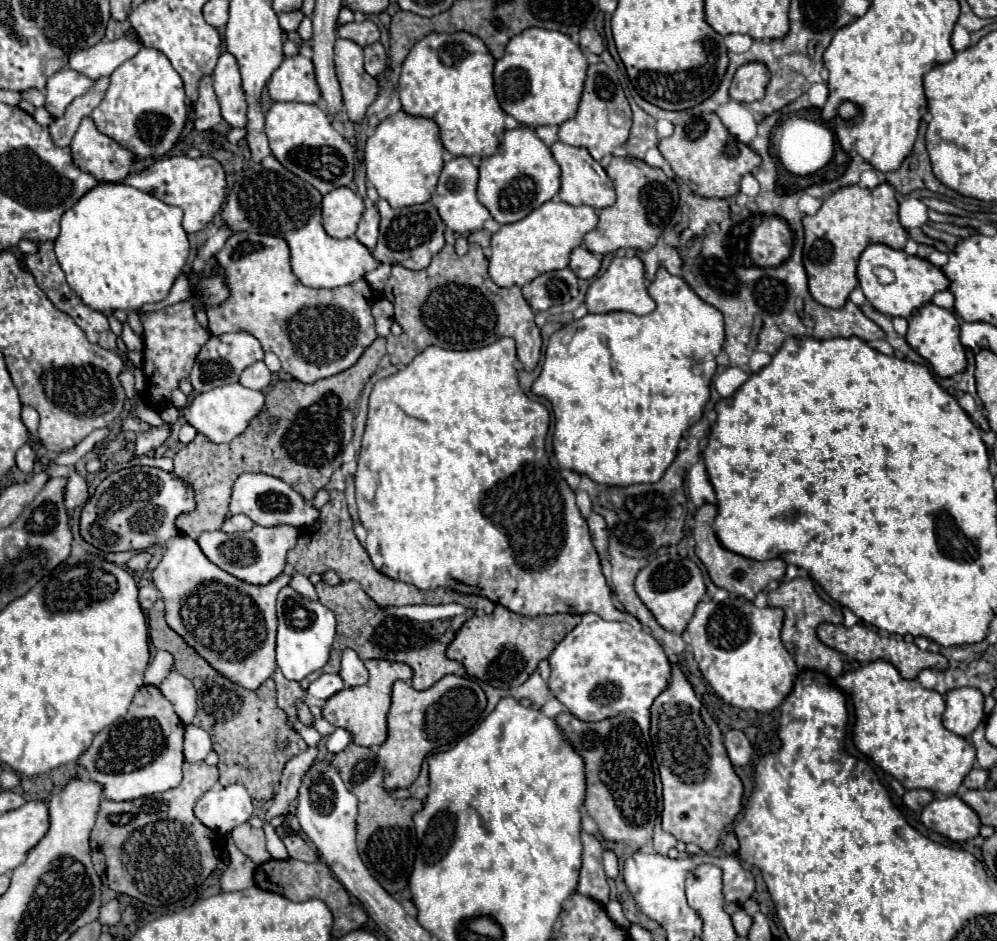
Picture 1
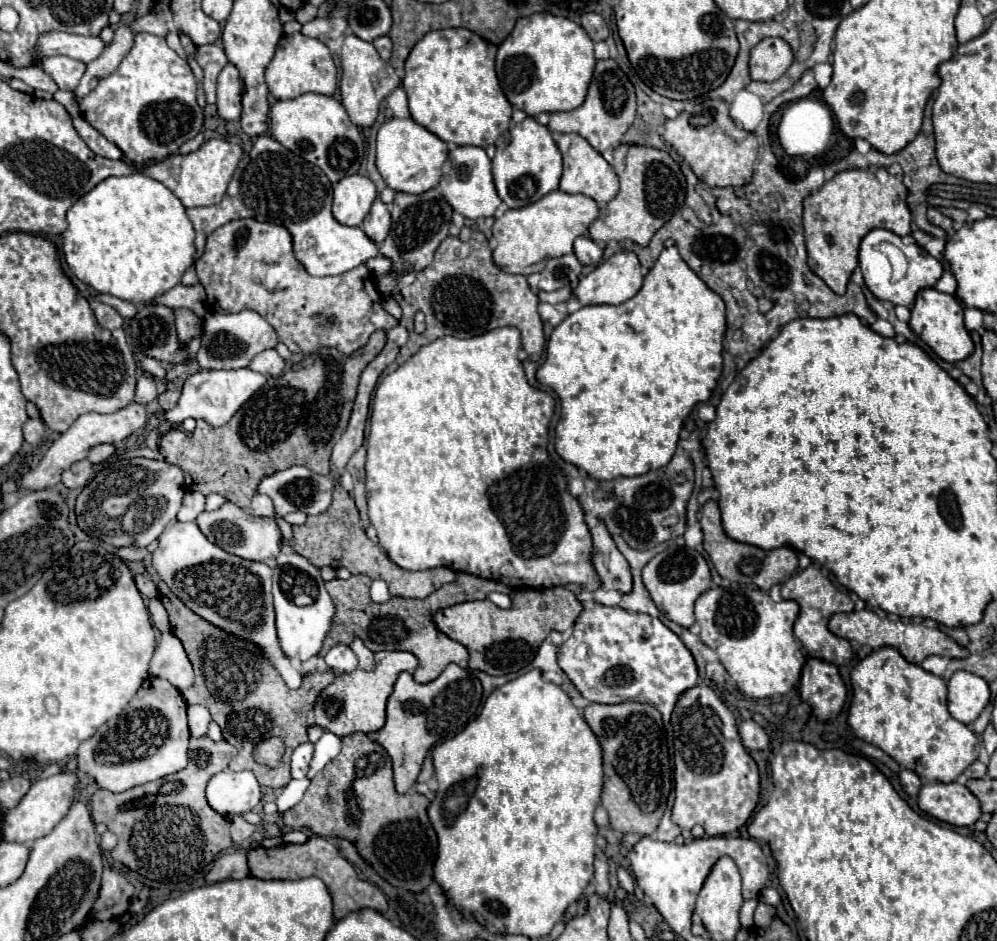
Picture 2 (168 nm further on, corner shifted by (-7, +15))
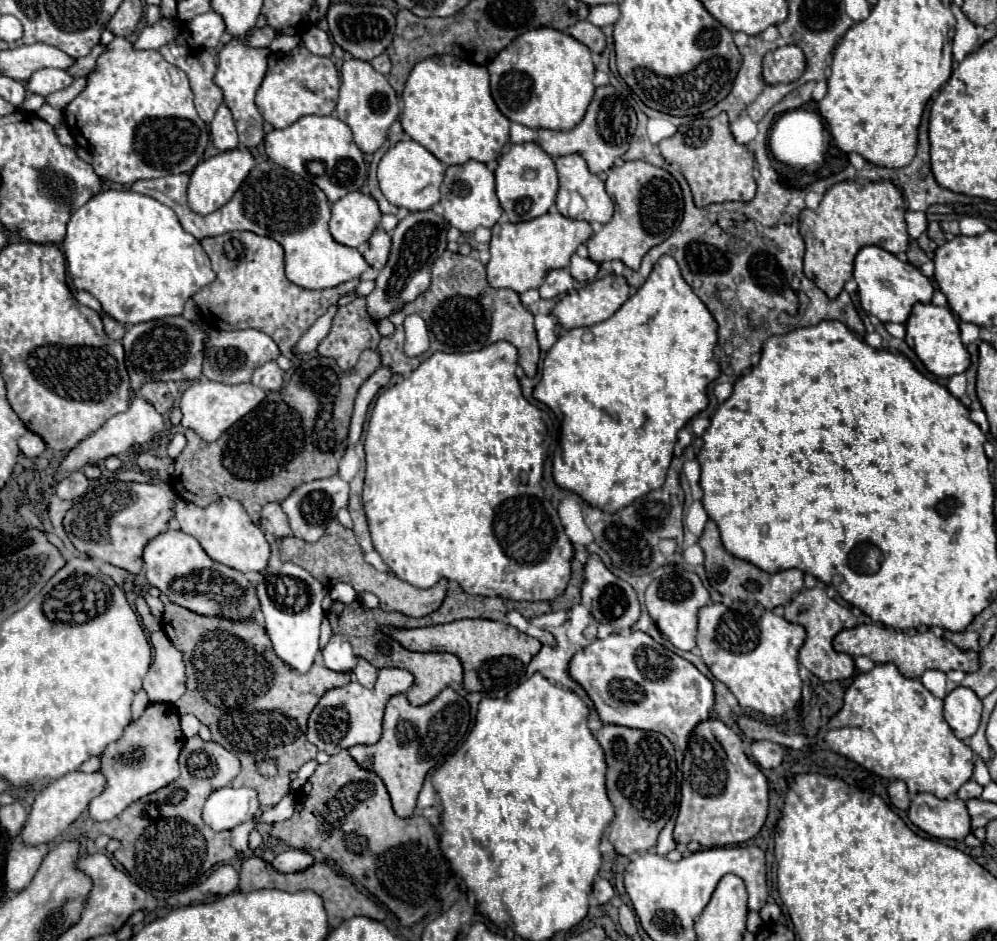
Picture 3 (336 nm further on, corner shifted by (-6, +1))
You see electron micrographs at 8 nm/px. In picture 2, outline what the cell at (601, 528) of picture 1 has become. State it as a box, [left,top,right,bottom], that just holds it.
[591,523,633,593]

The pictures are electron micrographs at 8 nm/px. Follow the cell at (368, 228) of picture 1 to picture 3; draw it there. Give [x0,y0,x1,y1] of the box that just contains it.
[360,229,390,269]

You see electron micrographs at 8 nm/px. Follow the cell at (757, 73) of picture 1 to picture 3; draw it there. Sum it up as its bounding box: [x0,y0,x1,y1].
[762,45,806,85]

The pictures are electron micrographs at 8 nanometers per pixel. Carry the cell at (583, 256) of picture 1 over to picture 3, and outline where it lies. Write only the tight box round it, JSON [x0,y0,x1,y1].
[568,255,598,281]

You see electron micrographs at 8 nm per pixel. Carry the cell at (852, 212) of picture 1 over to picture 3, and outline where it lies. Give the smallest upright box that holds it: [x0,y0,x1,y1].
[800,181,910,299]

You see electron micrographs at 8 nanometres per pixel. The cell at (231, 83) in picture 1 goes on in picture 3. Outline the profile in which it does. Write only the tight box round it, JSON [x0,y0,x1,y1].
[210,103,238,151]

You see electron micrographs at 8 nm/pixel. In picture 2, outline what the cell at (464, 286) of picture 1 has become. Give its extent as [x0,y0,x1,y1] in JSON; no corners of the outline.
[393,231,545,361]

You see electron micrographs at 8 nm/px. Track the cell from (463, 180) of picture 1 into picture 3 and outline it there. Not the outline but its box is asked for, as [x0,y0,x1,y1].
[442,161,502,233]

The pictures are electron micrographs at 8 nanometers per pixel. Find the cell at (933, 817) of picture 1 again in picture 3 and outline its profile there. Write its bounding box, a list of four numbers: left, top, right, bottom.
[908,793,970,839]

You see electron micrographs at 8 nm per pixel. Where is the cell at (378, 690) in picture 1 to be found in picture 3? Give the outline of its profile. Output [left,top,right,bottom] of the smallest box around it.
[308,669,414,755]

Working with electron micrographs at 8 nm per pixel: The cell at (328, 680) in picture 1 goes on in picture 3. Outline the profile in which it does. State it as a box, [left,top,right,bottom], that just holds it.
[322,635,356,673]

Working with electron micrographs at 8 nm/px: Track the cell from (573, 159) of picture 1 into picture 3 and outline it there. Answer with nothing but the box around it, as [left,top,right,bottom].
[556,155,614,223]

